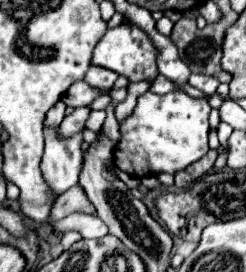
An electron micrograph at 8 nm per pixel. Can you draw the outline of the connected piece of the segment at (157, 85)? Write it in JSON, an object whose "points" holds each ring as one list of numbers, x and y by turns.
{"points":[[159,75,153,82,152,86,149,88,155,94,164,95,173,91,175,85,172,81,168,80,162,75]]}

